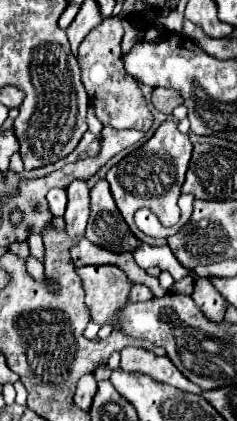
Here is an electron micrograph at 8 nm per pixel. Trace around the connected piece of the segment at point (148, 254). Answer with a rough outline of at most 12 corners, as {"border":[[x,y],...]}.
{"border":[[142,244],[132,254],[144,270],[158,266],[174,280],[190,274],[168,246]]}

